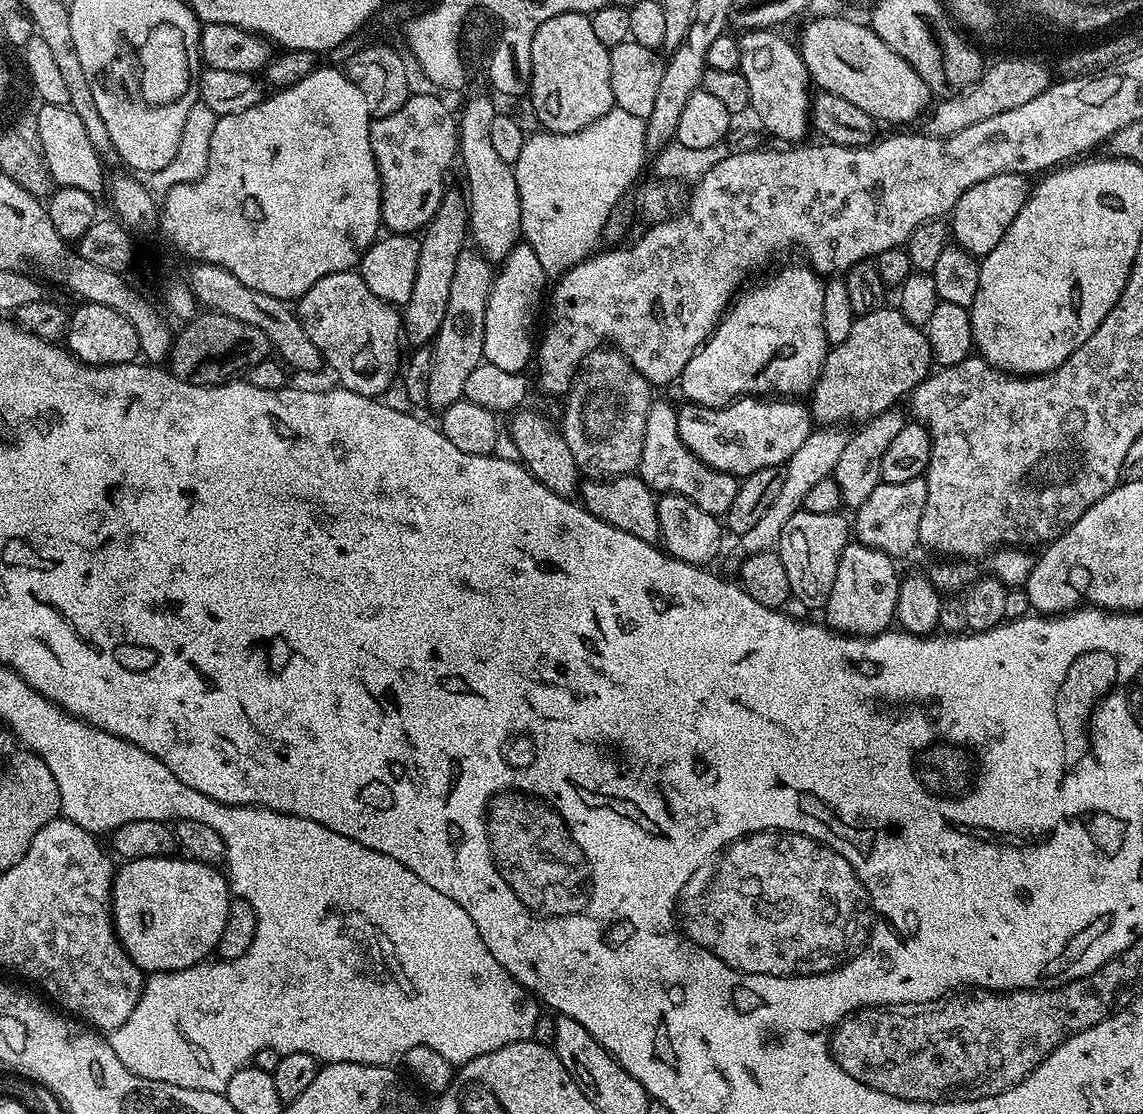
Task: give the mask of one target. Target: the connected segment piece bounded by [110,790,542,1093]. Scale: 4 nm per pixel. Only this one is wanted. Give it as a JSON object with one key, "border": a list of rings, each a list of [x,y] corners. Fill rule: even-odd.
{"border":[[[190,790],[186,800],[206,810],[206,826],[213,828],[224,843],[226,875],[231,895],[248,900],[250,906],[254,906],[258,926],[254,930],[254,942],[250,942],[250,950],[242,954],[242,958],[217,959],[216,964],[205,962],[177,972],[154,972],[145,979],[138,1006],[134,1006],[134,1014],[130,1014],[130,1018],[126,1018],[122,1026],[110,1033],[112,1049],[114,1054],[118,1054],[118,1058],[122,1058],[122,1066],[142,1078],[170,1082],[170,1086],[224,1093],[236,1071],[255,1061],[258,1050],[267,1048],[278,1050],[281,1054],[310,1054],[324,1064],[354,1062],[392,1066],[395,1065],[395,1060],[403,1061],[407,1052],[414,1047],[428,1046],[451,1065],[459,1066],[482,1054],[490,1054],[490,1050],[502,1050],[502,1046],[535,1037],[536,1020],[542,1015],[541,1005],[533,999],[528,989],[502,967],[498,958],[490,954],[486,942],[482,942],[478,926],[474,926],[474,918],[470,918],[470,914],[466,914],[466,910],[462,910],[462,906],[458,906],[454,898],[446,898],[446,894],[441,894],[439,890],[434,890],[434,886],[422,882],[422,878],[418,878],[414,870],[402,866],[402,862],[390,858],[390,854],[370,850],[310,818],[284,816],[269,808],[254,808],[246,804],[234,806],[214,802],[206,798],[206,794],[198,794],[198,790]]]}

